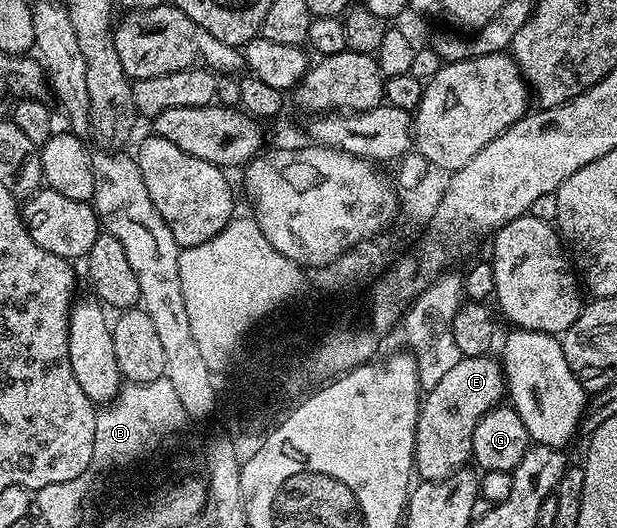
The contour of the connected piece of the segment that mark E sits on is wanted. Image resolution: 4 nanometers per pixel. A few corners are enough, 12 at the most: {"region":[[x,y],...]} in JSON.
{"region":[[461,356],[424,393],[413,463],[445,482],[506,395],[502,361]]}

